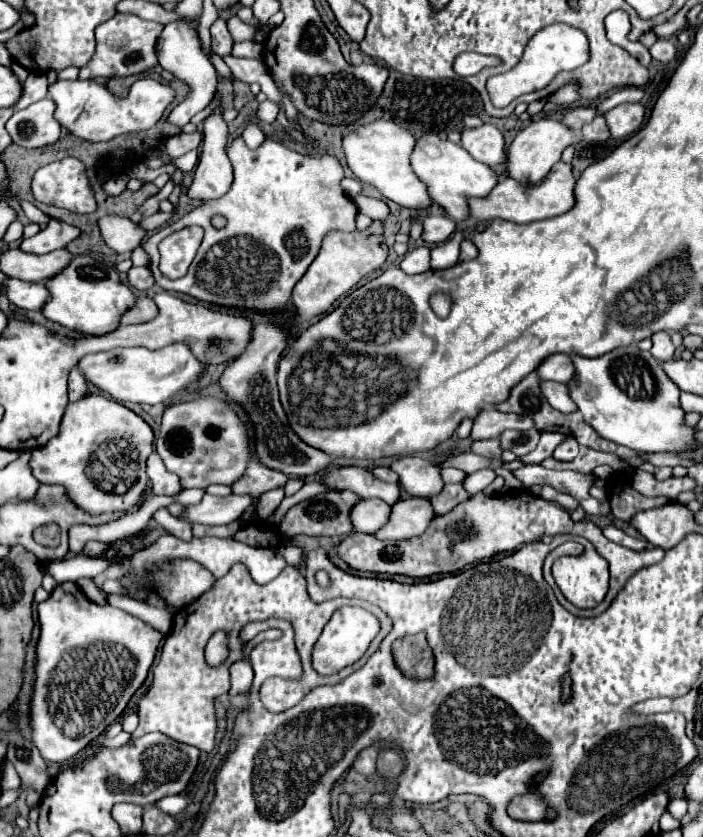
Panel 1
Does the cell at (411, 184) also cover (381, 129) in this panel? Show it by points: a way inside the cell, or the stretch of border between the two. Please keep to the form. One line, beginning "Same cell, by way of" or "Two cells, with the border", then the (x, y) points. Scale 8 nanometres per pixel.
Same cell, by way of (390, 157)

